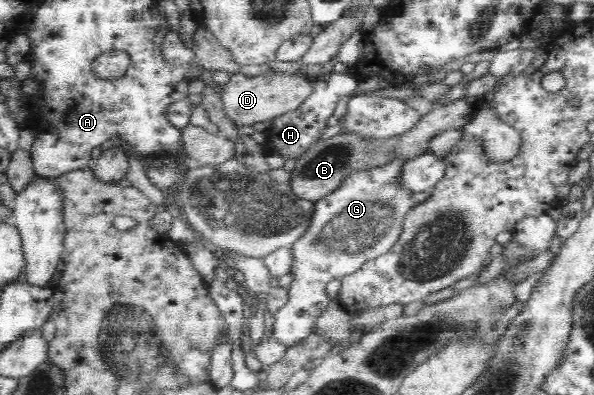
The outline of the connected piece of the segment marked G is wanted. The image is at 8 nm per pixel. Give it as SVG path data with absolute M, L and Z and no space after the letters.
M393 161L387 166L356 172L338 192L316 201L316 216L311 230L292 246L296 257L291 269L294 280L288 300L272 314L274 322L270 338L290 347L315 334L316 320L333 301L326 284L332 279L340 280L365 260L380 256L398 239L401 218L414 206L411 192L399 190L393 180L402 164L404 161Z

